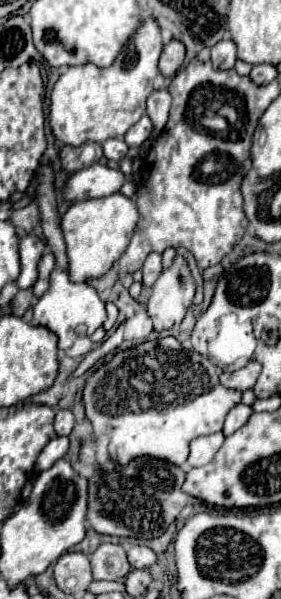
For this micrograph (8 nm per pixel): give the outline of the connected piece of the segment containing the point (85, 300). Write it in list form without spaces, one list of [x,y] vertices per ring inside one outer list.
[[[55,267],[51,273],[51,287],[33,307],[33,325],[43,325],[43,327],[51,329],[53,333],[57,333],[59,349],[63,349],[63,351],[75,343],[75,339],[77,339],[75,329],[79,325],[85,325],[87,335],[91,335],[95,329],[99,329],[103,325],[105,317],[107,317],[105,303],[99,299],[97,291],[87,283],[73,283],[69,279],[67,271],[59,269],[59,267]]]

